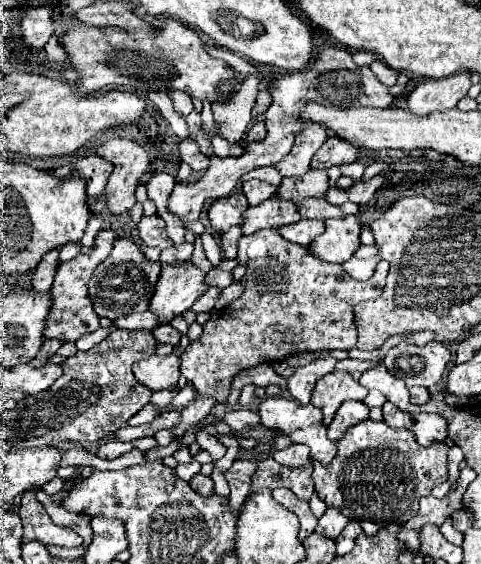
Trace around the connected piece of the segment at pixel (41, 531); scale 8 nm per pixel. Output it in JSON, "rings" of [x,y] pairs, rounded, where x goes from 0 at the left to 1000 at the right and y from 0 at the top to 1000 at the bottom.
{"rings":[[[71,863],[71,871],[54,871],[54,878],[46,878],[46,895],[37,906],[50,934],[50,959],[79,956],[91,966],[112,963],[112,966],[137,966],[137,970],[170,966],[170,952],[158,949],[150,938],[108,927],[87,892],[79,892],[75,871],[79,867]]]}

